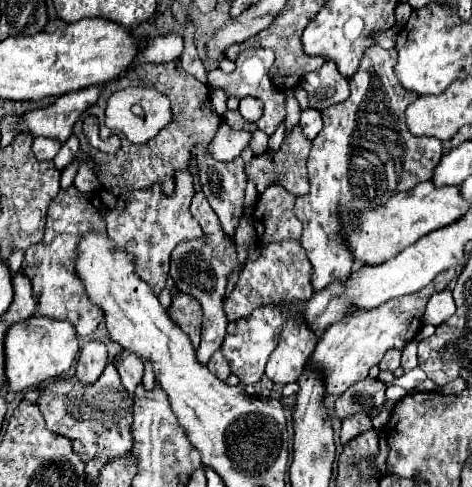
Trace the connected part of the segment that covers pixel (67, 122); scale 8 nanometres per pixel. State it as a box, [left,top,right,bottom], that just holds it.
[19,86,103,142]

